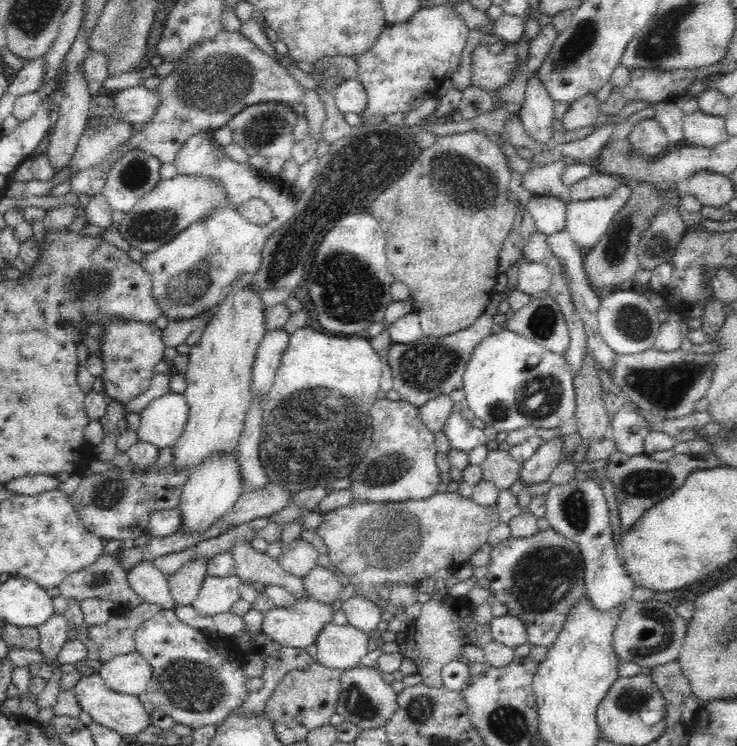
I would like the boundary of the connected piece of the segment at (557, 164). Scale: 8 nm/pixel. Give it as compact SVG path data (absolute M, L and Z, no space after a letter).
M561 160L551 161L544 166L532 166L521 176L522 188L530 194L555 196L565 202L570 202L570 189L562 182L565 163Z

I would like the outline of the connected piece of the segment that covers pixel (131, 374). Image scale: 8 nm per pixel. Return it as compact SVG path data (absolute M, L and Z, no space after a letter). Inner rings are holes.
M117 319L109 321L104 326L105 339L100 342L101 360L104 364L102 383L111 399L127 404L131 399L142 394L150 386L150 380L156 374L154 366L164 361L164 343L162 330L154 323L124 321Z

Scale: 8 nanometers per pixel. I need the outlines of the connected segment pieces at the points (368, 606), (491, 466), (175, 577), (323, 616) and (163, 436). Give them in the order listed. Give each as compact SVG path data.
M356 594L344 601L341 609L346 613L350 625L372 634L384 613L371 599Z
M494 449L488 452L480 467L483 479L500 491L510 488L519 479L521 463L514 460L508 451Z
M206 558L190 560L182 568L167 576L168 586L176 605L190 605L202 588L203 576L206 574Z
M304 597L292 606L275 606L263 613L261 632L279 645L306 648L316 642L326 624L332 623L334 612L332 603Z
M166 393L153 399L140 414L138 440L158 448L175 444L184 433L189 407L183 394Z

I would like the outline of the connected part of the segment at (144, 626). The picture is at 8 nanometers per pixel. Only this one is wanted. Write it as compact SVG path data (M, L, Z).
M162 609L158 614L155 614L152 618L145 620L133 634L135 640L135 647L137 651L148 660L148 663L152 665L152 680L146 688L147 698L154 705L154 710L162 712L166 715L170 715L175 724L184 724L192 728L192 730L200 728L201 726L206 726L206 724L215 724L219 725L226 717L229 717L234 711L238 710L242 706L244 699L247 694L250 693L246 688L246 680L243 673L242 667L240 667L240 660L234 658L232 650L228 648L225 638L218 638L210 634L204 634L202 630L195 629L193 626L188 626L184 622L180 622L180 619L176 616L174 609Z

